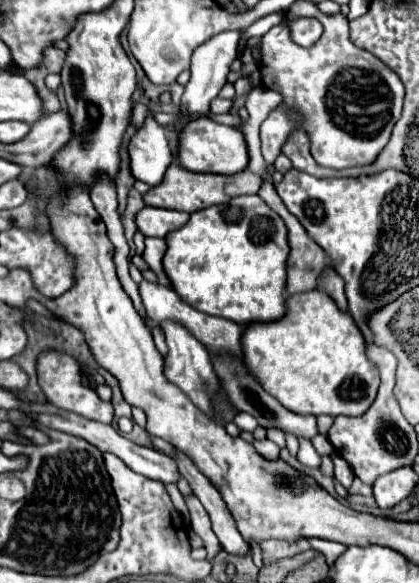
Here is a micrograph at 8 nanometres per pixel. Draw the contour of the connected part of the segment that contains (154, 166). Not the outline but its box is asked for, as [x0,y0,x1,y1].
[128,112,174,186]

